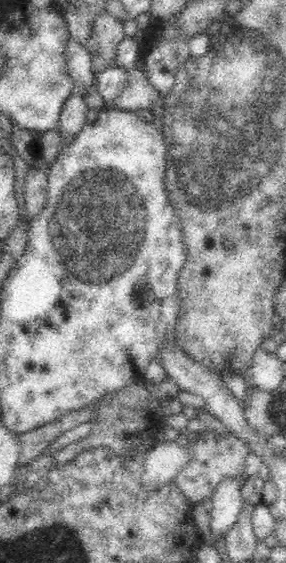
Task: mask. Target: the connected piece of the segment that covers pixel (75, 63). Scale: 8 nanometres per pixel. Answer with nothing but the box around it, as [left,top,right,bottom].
[66,36,98,96]

